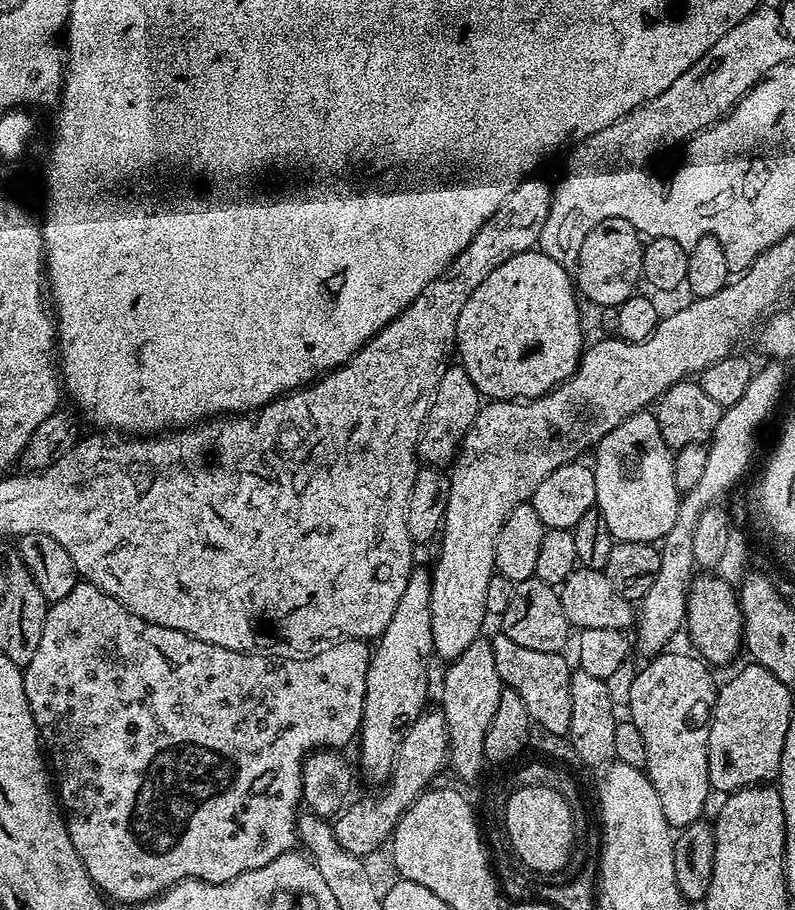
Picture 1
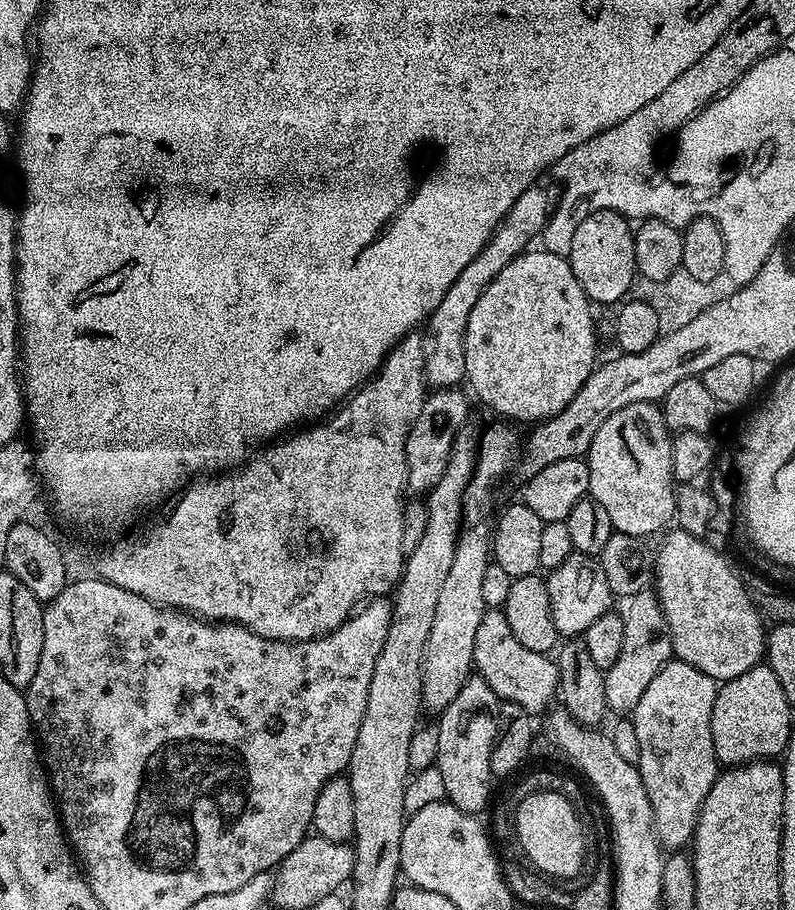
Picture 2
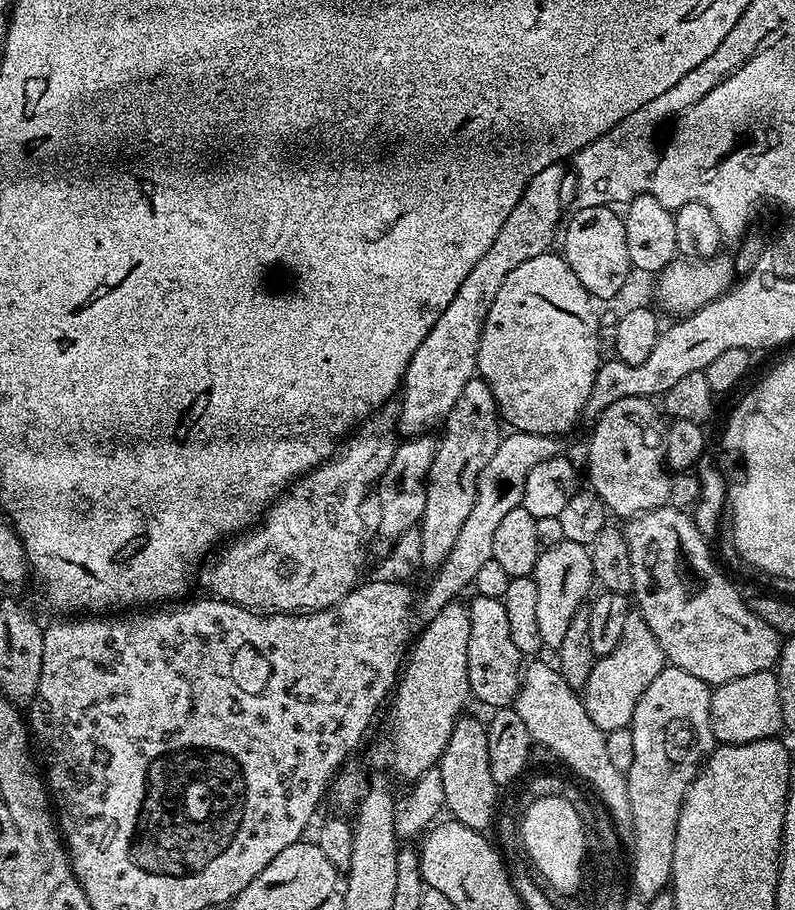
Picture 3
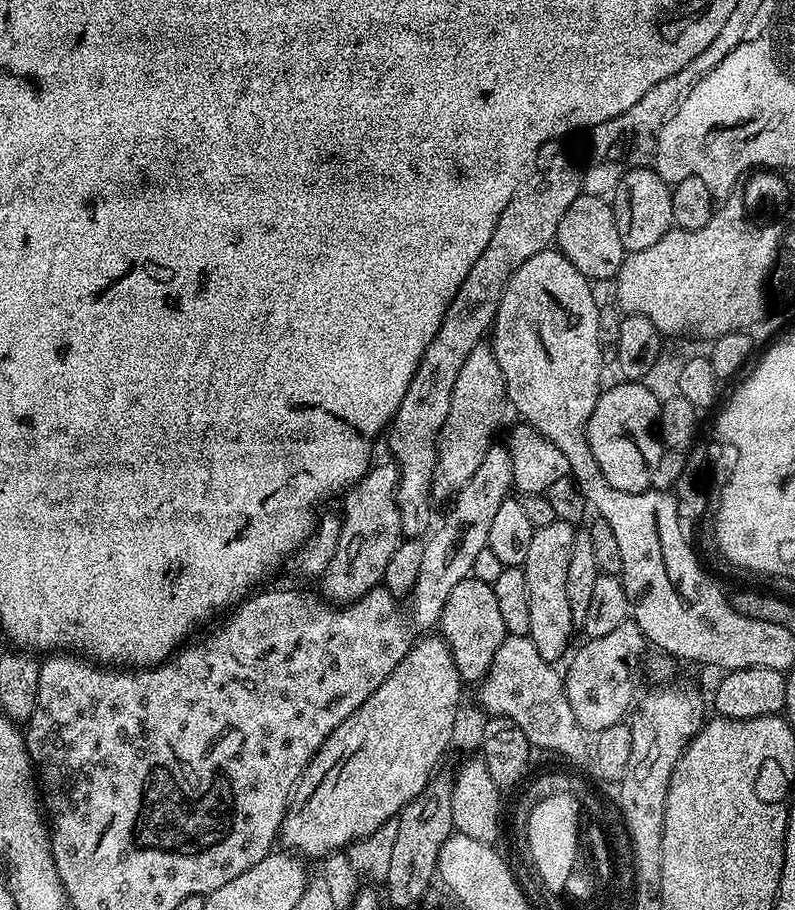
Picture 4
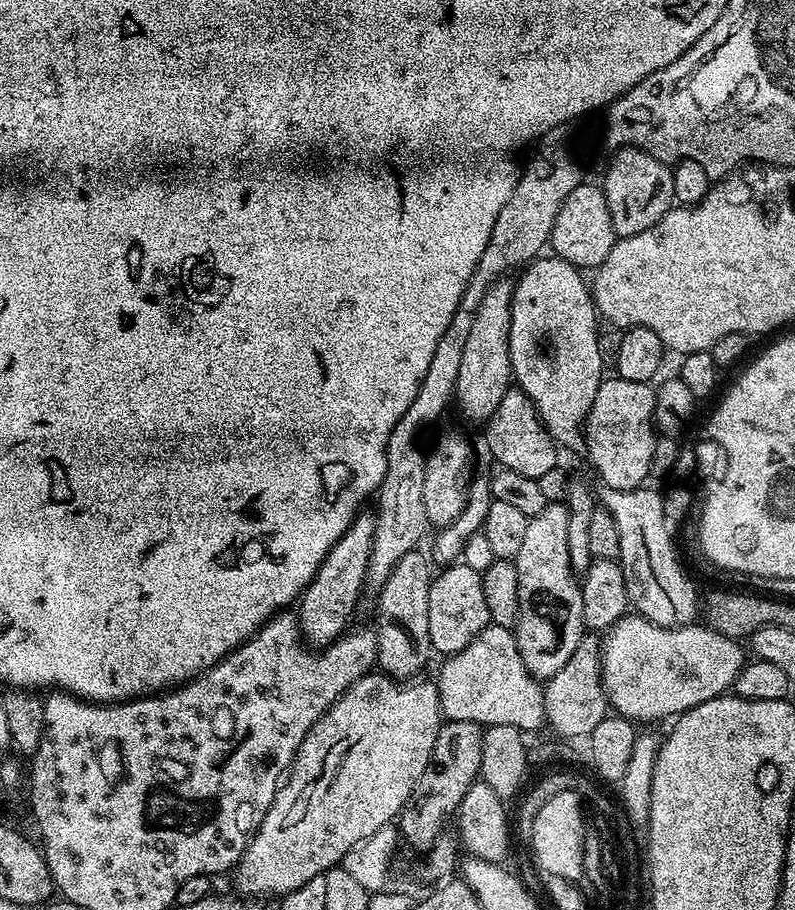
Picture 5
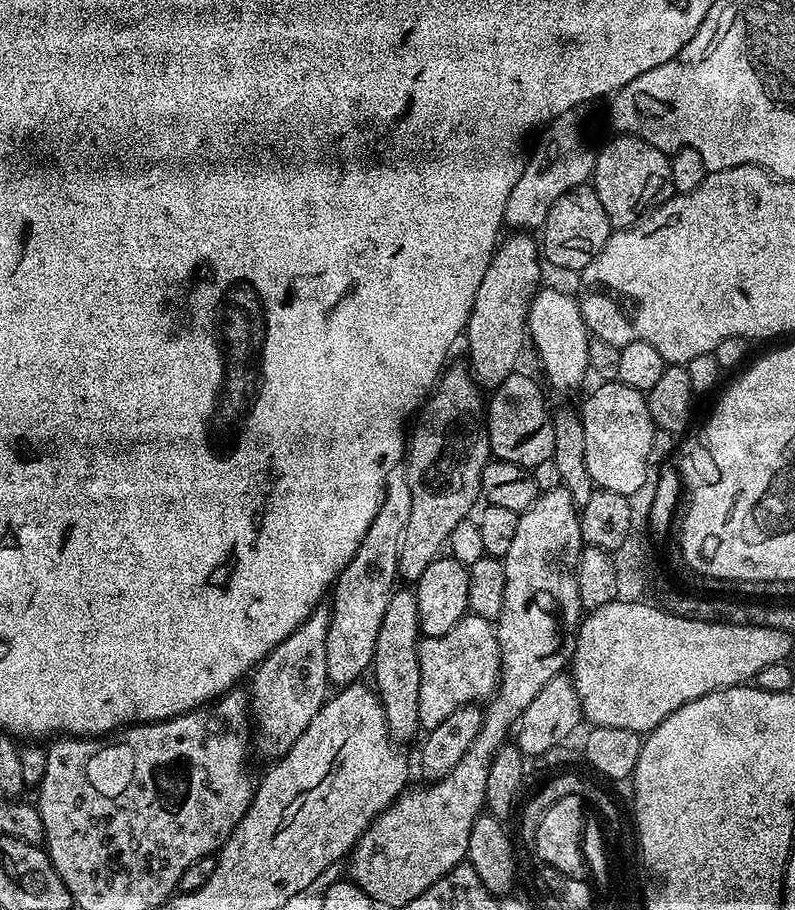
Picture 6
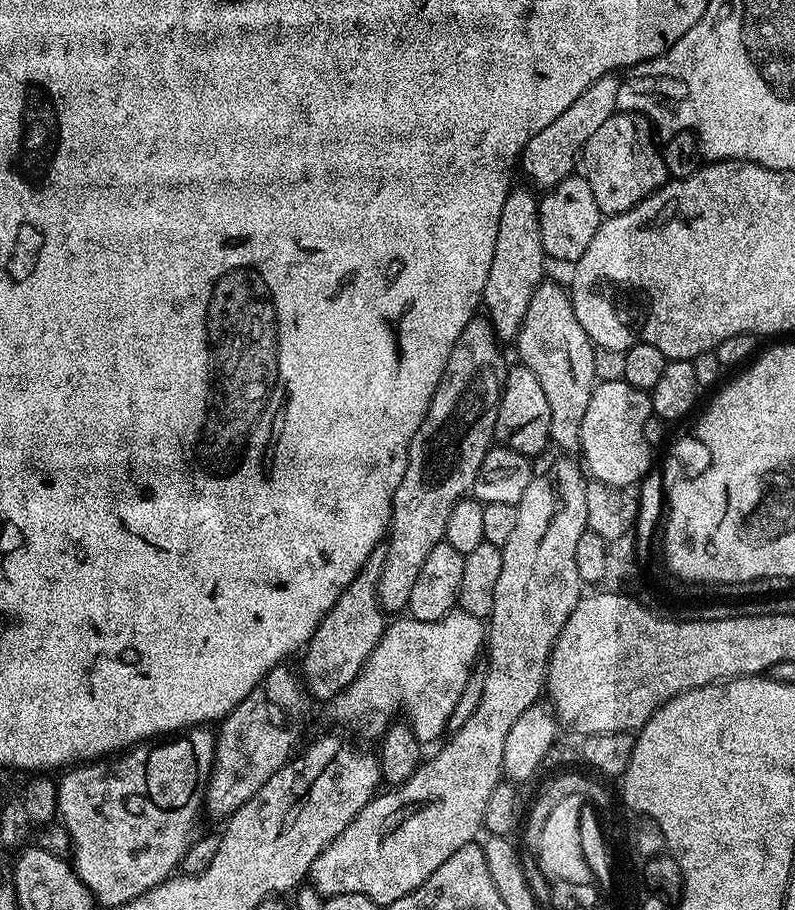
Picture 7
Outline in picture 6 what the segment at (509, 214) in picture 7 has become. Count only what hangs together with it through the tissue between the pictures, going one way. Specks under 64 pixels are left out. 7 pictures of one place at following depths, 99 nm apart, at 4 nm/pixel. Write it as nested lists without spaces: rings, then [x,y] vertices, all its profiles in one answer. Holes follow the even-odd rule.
[[[524,230],[508,235],[497,243],[496,253],[478,286],[478,294],[474,294],[474,306],[470,310],[466,329],[466,358],[477,383],[484,390],[495,390],[499,384],[506,382],[509,374],[517,371],[519,364],[516,363],[524,352],[524,344],[526,348],[528,311],[542,284],[542,248],[537,237],[535,240],[532,237],[535,235]]]

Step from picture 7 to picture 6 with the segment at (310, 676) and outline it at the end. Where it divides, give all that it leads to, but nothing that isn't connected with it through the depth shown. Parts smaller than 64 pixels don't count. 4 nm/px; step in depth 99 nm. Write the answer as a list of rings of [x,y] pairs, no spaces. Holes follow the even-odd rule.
[[[400,470],[391,472],[384,487],[382,506],[378,514],[374,514],[366,538],[336,579],[330,596],[331,616],[326,637],[326,670],[333,685],[355,684],[363,677],[360,676],[363,672],[365,675],[371,669],[378,630],[382,630],[386,606],[390,606],[390,598],[398,584],[398,558],[406,522],[410,522],[411,501],[407,475]]]

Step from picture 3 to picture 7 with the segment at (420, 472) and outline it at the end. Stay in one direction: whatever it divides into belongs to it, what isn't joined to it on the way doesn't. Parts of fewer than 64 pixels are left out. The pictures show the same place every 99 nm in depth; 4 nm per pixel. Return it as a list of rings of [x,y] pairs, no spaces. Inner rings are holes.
[[[288,666],[271,668],[234,706],[229,716],[219,721],[216,737],[216,760],[212,763],[212,773],[204,789],[204,808],[212,816],[227,818],[235,812],[270,778],[283,764],[289,763],[290,757],[297,751],[296,743],[304,732],[306,720],[306,689],[304,681],[288,669]]]

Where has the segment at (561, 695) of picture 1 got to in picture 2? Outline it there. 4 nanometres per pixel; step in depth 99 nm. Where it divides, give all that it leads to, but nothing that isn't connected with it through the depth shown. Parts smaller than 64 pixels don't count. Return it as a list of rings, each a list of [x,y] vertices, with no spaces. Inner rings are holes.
[[[485,611],[482,622],[478,622],[478,634],[474,634],[472,662],[486,686],[490,686],[490,690],[494,690],[501,701],[518,704],[529,714],[547,713],[550,705],[557,699],[560,670],[555,659],[543,652],[526,650],[526,646],[522,646],[522,642],[514,638],[514,630],[510,630],[510,622],[506,622],[503,611]]]

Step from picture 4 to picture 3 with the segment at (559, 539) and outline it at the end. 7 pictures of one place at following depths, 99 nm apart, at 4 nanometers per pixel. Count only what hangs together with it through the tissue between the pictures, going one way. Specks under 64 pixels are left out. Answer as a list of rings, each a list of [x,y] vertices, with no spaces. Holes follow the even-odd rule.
[[[565,539],[547,545],[540,553],[531,578],[538,586],[538,630],[542,633],[542,642],[549,649],[559,649],[570,618],[581,611],[583,604],[580,603],[589,599],[588,591],[594,588],[588,545]]]

